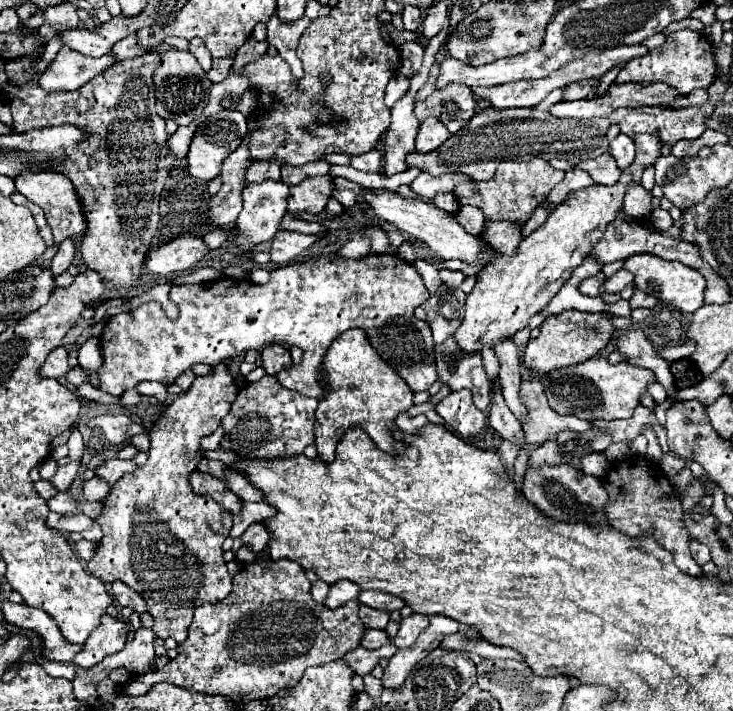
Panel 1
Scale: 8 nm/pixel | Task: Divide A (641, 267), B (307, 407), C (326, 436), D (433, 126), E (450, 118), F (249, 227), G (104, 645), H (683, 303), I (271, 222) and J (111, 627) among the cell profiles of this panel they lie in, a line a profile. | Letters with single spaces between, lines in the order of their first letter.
A H
B
C
D
E
F I
G J

